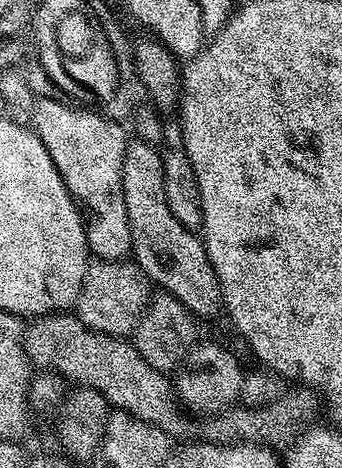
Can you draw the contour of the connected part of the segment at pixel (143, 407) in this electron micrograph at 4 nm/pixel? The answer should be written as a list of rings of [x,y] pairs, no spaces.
[[[55,312],[35,317],[34,322],[25,327],[22,335],[22,346],[26,349],[26,358],[31,367],[38,370],[51,370],[67,383],[78,388],[95,390],[100,392],[110,403],[115,411],[131,414],[156,428],[160,428],[171,439],[186,438],[182,440],[197,440],[200,442],[211,442],[217,446],[270,446],[274,442],[289,443],[291,439],[302,433],[303,429],[315,421],[314,418],[320,414],[320,394],[311,386],[295,385],[287,388],[280,400],[272,400],[272,404],[264,404],[264,408],[248,408],[241,404],[235,404],[225,410],[219,410],[216,414],[205,416],[191,416],[178,401],[178,391],[175,383],[170,382],[163,371],[152,368],[140,352],[136,352],[133,341],[122,336],[112,334],[101,334],[92,328],[88,328],[70,312]]]

